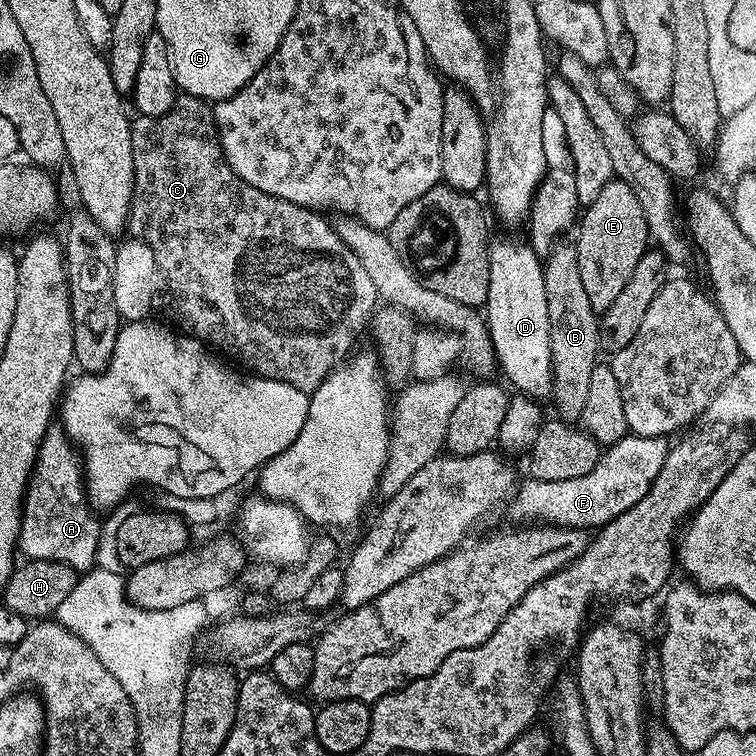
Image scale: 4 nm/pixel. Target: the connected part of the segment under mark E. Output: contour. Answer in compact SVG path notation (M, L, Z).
M613 178L606 182L606 186L602 186L598 198L594 198L594 202L590 202L583 209L578 220L579 228L580 233L574 237L578 271L582 277L582 287L590 297L590 306L594 306L594 310L599 314L614 306L614 301L618 299L618 294L622 294L626 282L630 282L630 274L634 274L634 266L638 266L638 258L642 258L642 254L650 247L646 214L642 210L642 202L638 202L638 194L634 194L634 190L626 182Z

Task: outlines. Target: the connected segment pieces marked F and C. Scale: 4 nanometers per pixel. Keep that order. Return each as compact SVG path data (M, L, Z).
M623 436L601 451L598 466L590 474L582 474L582 478L566 478L566 482L525 479L525 484L523 481L517 487L506 512L516 522L547 522L565 528L599 530L618 518L618 514L626 514L634 502L646 498L666 462L669 447L669 441L662 436Z
M180 94L177 95L174 106L166 114L137 115L131 121L130 127L132 129L132 153L134 154L134 190L126 232L129 237L146 241L150 250L154 250L154 262L159 279L162 281L163 291L164 288L168 291L169 318L167 319L179 331L193 336L195 340L204 341L217 353L225 357L233 356L237 360L235 363L241 369L258 376L281 380L309 394L313 392L333 369L339 367L339 364L347 359L358 334L363 328L365 331L377 307L379 292L370 274L367 273L366 266L362 265L358 256L342 242L335 227L330 222L328 224L319 211L303 208L282 198L274 198L250 186L250 182L242 182L242 178L234 174L234 170L226 162L224 152L220 149L220 138L216 134L216 119L212 117L209 101L199 100L196 96Z

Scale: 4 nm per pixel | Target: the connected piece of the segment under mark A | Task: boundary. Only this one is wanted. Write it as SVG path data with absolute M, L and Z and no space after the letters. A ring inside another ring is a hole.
M59 427L49 428L44 436L32 476L28 479L20 514L18 552L29 561L53 560L72 567L77 574L84 574L96 564L102 527L86 491L81 453L69 433Z

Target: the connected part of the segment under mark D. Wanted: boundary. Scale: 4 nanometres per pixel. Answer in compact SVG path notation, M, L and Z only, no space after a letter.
M504 240L501 244L493 243L489 247L490 294L486 305L488 336L496 350L499 371L504 371L503 379L513 389L516 387L517 393L533 398L548 398L552 395L552 350L544 266L531 243L523 243L511 244Z

